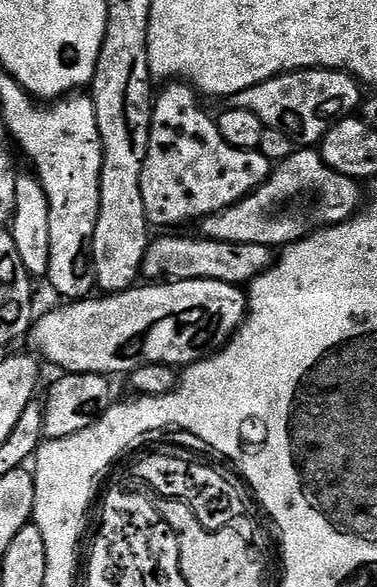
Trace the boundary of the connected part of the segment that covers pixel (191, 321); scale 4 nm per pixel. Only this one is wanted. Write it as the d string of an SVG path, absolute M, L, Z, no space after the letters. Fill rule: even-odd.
M177 280L175 282L148 282L143 286L137 287L135 290L127 292L115 293L111 298L100 298L104 300L96 300L97 298L80 298L75 301L73 308L60 308L56 312L56 316L39 317L38 322L33 323L30 329L30 341L32 340L31 351L39 354L41 357L48 356L48 360L58 367L64 368L65 373L79 374L81 372L98 372L101 374L113 374L112 372L123 372L123 374L132 373L139 365L146 364L171 364L173 366L187 366L196 364L200 359L207 357L209 353L218 352L229 340L235 336L241 324L244 322L245 315L248 310L247 295L237 285L227 284L226 282L218 282L217 280Z

